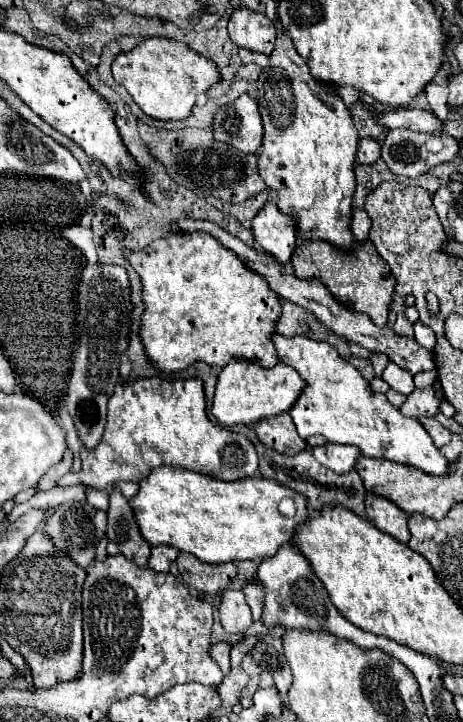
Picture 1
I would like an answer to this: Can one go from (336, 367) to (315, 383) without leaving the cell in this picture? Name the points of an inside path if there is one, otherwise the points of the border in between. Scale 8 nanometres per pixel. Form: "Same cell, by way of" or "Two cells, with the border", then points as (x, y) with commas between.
Same cell, by way of (323, 372)

